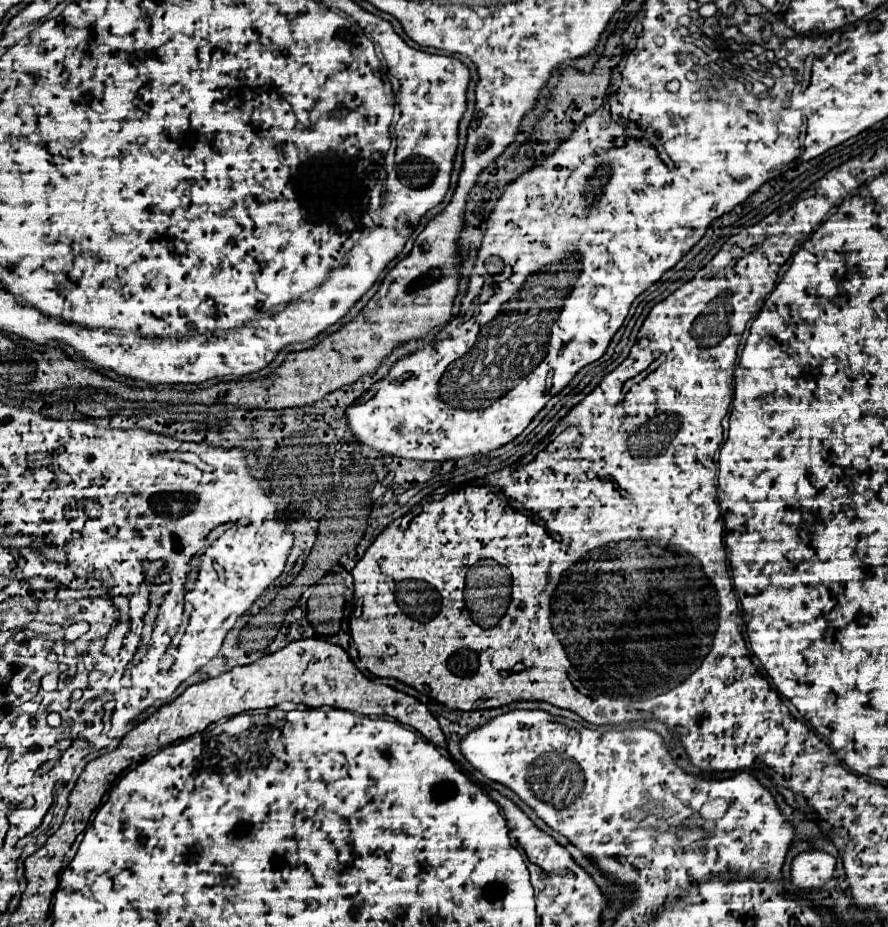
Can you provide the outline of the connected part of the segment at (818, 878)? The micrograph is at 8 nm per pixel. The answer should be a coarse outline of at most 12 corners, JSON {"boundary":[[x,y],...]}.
{"boundary":[[800,853],[792,861],[792,883],[822,887],[832,879],[834,857]]}

